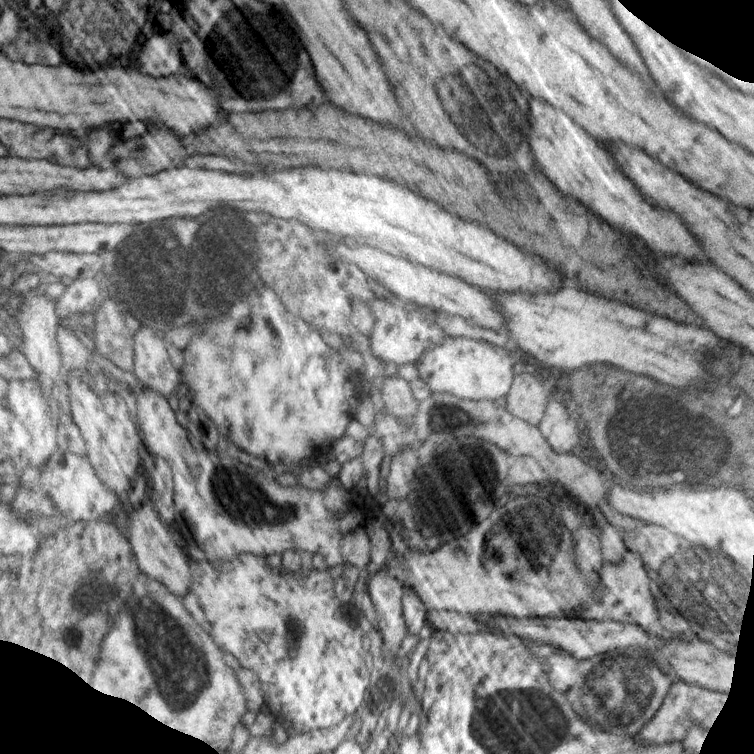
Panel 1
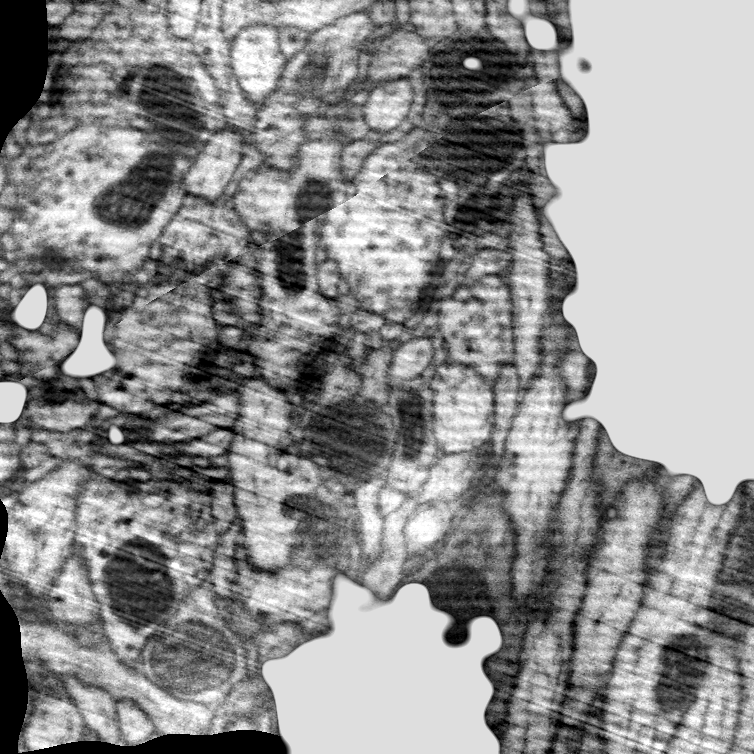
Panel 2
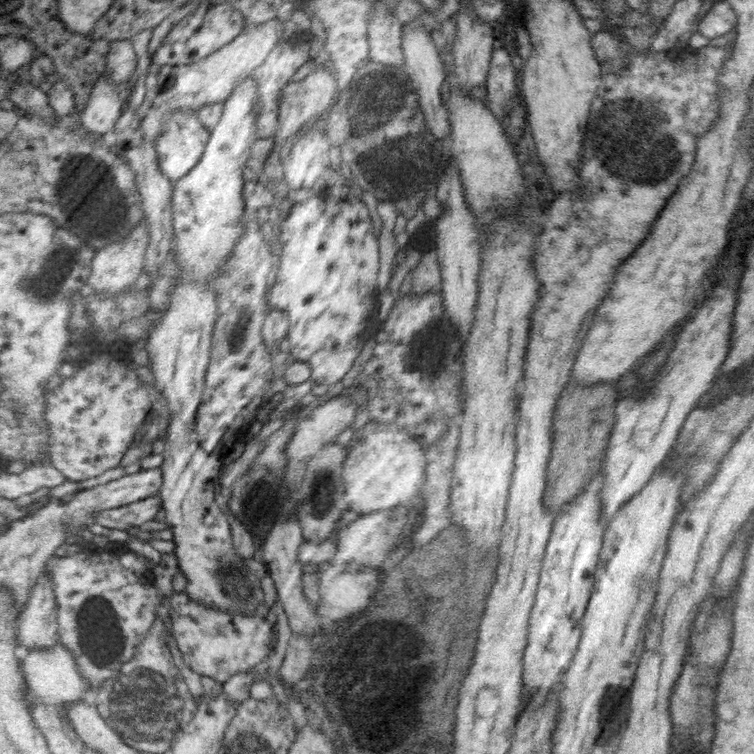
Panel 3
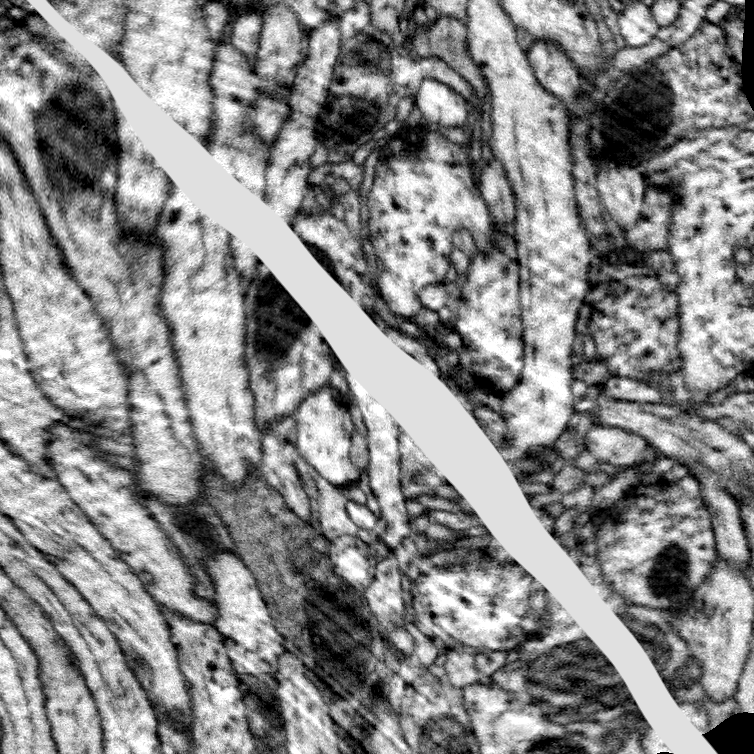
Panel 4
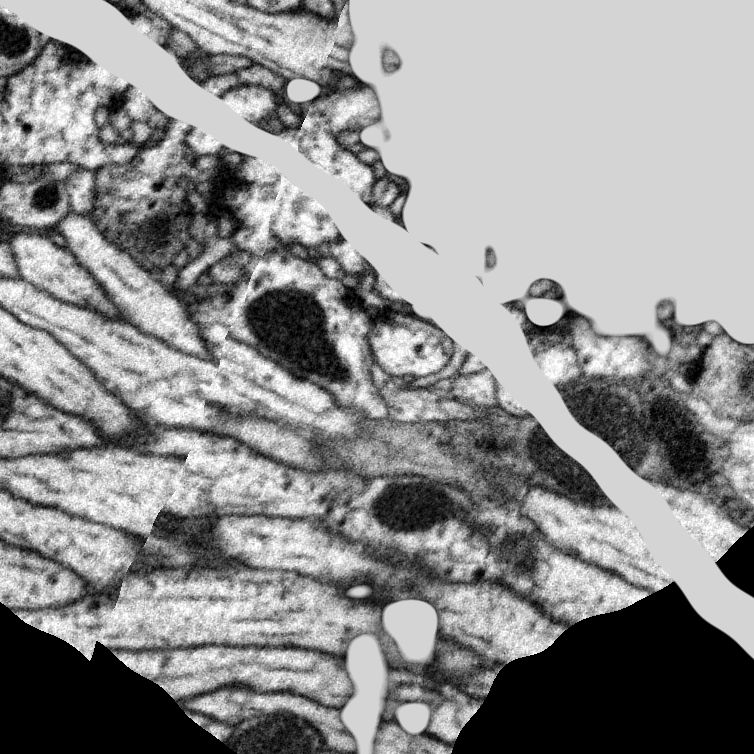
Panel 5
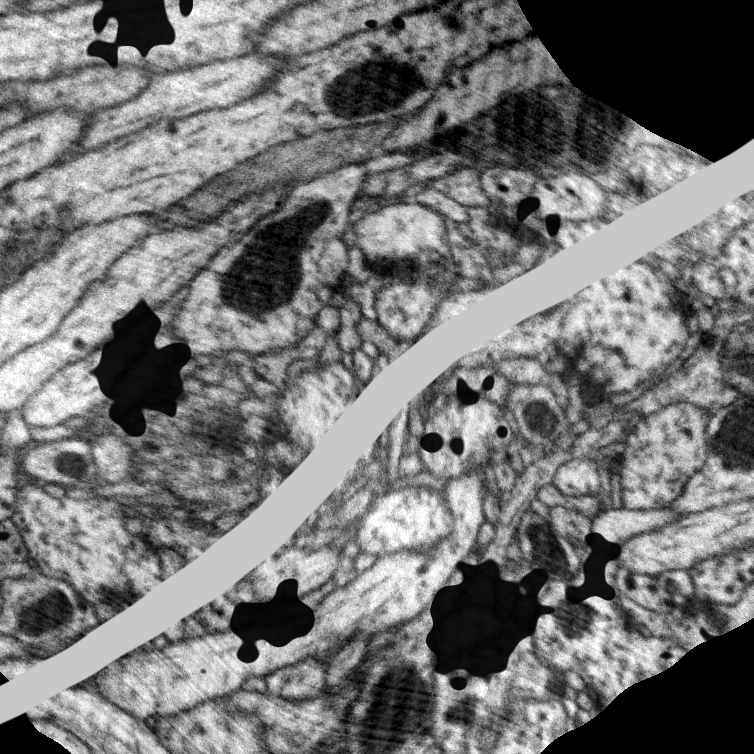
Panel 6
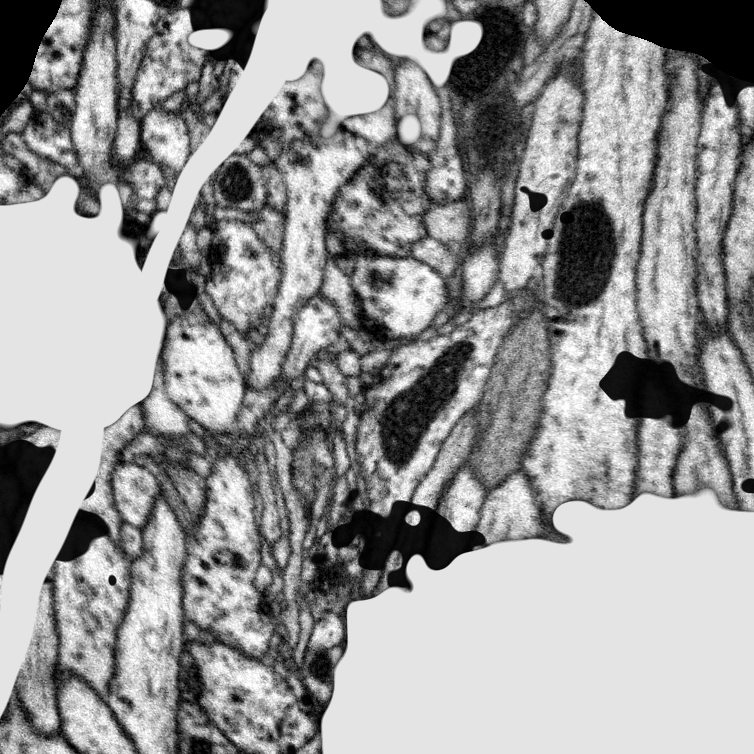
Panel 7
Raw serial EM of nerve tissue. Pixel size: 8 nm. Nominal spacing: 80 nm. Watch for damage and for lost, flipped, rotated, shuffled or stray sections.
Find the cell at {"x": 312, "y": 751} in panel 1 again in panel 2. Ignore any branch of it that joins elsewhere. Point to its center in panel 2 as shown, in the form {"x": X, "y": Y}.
{"x": 71, "y": 303}

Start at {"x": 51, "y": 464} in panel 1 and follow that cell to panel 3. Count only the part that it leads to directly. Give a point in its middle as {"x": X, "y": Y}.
{"x": 180, "y": 144}

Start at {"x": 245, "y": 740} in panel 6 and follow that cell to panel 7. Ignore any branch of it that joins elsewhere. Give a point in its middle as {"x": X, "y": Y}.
{"x": 90, "y": 578}

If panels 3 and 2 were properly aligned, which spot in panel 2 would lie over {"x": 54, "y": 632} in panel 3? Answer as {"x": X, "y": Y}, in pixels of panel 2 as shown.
{"x": 90, "y": 584}

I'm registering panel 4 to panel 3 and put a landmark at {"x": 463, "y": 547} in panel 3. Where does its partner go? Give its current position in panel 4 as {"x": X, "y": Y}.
{"x": 263, "y": 507}

